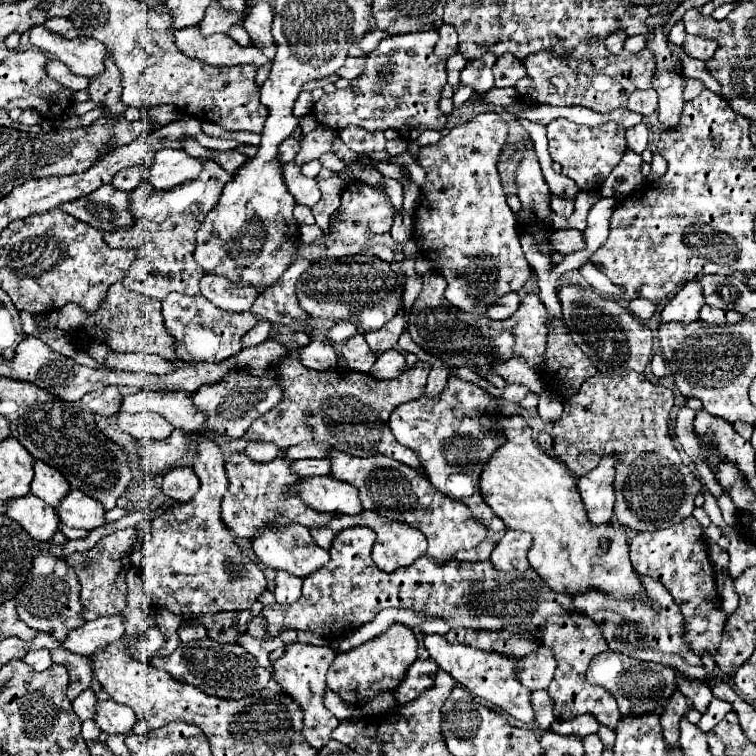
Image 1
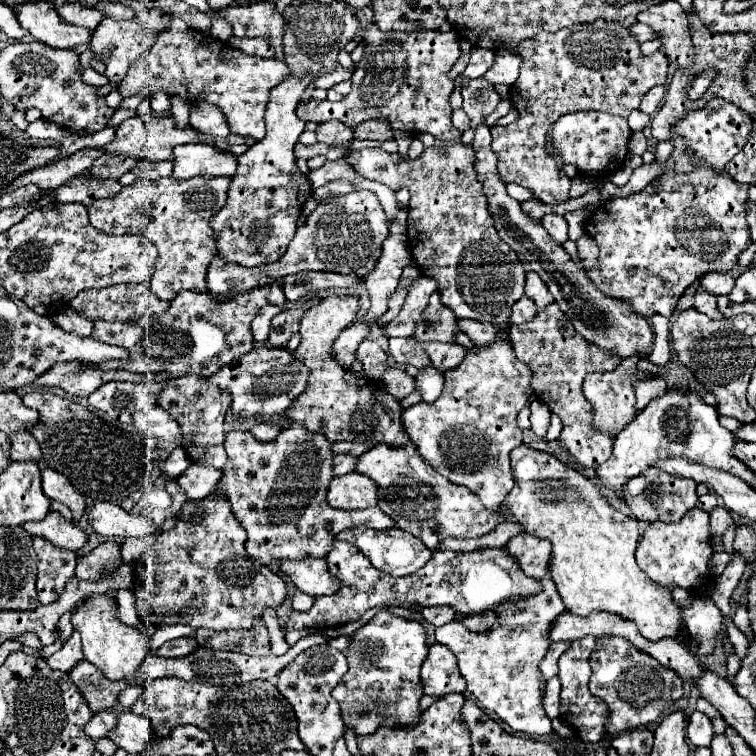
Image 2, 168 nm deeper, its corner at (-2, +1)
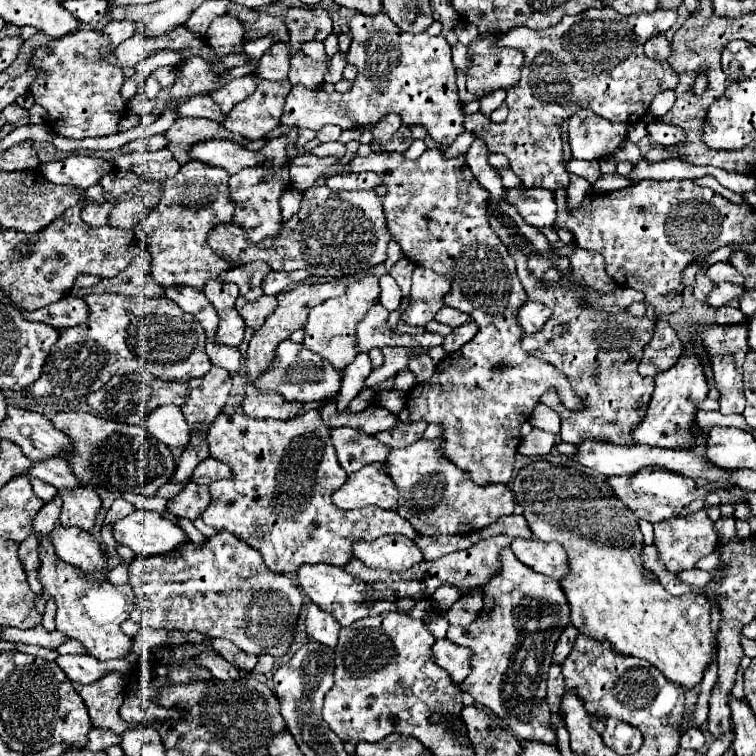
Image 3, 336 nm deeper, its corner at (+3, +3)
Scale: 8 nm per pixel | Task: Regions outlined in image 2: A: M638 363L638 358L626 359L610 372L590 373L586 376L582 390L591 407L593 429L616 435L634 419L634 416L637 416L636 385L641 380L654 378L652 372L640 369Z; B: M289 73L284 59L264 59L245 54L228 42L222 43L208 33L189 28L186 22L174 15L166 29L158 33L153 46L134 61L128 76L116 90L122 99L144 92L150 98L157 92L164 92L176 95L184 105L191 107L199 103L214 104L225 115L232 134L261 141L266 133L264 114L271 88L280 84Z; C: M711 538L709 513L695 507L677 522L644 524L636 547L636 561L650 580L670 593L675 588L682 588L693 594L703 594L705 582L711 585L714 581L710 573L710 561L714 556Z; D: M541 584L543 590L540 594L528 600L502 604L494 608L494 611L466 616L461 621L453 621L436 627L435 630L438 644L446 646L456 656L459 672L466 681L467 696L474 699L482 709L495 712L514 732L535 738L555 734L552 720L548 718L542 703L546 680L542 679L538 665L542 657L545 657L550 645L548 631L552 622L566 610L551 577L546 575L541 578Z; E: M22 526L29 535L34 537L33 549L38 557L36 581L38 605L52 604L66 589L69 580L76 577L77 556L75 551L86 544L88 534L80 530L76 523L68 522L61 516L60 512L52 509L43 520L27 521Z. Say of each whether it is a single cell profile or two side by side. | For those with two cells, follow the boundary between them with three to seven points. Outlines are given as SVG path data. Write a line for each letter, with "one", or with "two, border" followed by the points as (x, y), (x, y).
A: one
B: one
C: one
D: two, border (495, 611), (497, 616), (496, 623), (483, 633), (470, 631), (459, 622)
E: two, border (34, 537), (40, 536), (58, 547), (74, 551)

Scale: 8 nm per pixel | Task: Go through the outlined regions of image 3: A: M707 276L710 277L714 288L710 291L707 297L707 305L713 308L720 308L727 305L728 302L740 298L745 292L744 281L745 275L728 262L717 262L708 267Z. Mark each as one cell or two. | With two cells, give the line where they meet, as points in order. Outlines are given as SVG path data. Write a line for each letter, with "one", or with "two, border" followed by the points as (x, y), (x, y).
A: two, border (714, 284), (728, 281), (742, 285)

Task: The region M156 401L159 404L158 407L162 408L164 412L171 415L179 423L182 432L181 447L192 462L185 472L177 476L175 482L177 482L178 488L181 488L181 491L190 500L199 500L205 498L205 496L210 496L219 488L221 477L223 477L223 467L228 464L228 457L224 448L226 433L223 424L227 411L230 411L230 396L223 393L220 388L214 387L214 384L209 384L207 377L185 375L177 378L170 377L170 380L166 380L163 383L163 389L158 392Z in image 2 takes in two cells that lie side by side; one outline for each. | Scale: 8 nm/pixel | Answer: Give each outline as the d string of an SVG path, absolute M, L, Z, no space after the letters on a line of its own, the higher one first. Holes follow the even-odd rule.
M185 375L177 378L170 377L170 380L166 380L163 383L163 389L158 392L156 401L159 404L158 407L179 423L182 432L181 447L189 456L189 460L195 464L206 465L223 471L223 467L228 464L228 457L224 448L226 433L223 424L227 411L230 411L230 396L223 393L220 388L214 387L214 384L209 384L207 377Z
M191 463L185 472L177 476L175 482L190 500L199 500L210 496L217 488L223 477L221 470L210 466Z

